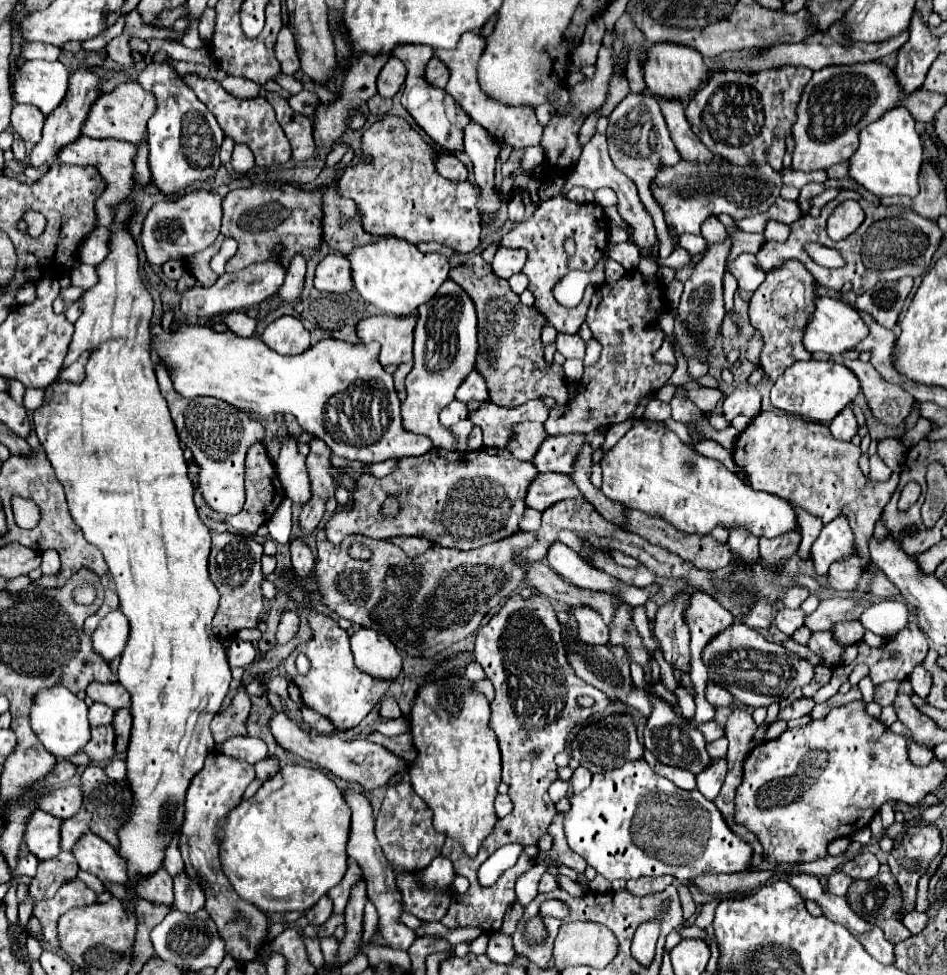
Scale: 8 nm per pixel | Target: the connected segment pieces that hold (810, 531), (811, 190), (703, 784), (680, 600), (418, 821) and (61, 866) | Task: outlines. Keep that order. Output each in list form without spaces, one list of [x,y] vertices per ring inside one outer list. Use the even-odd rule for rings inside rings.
[[[793,506],[793,510],[795,510],[795,514],[797,514],[797,522],[799,522],[799,526],[801,526],[801,536],[803,536],[803,540],[801,540],[801,544],[799,544],[799,550],[797,550],[797,556],[799,556],[801,560],[807,560],[807,558],[809,558],[809,548],[811,548],[811,544],[815,542],[815,538],[819,536],[819,532],[821,532],[821,528],[823,528],[823,522],[821,522],[817,516],[805,512],[805,510],[799,508],[799,506]]]
[[[810,182],[806,184],[801,190],[797,202],[804,214],[807,214],[811,209],[811,198],[819,195],[825,190],[825,187],[821,183]]]
[[[713,760],[711,768],[705,768],[705,772],[701,772],[697,776],[697,790],[707,798],[707,800],[715,800],[721,786],[723,786],[723,776],[727,774],[727,762],[723,760]]]
[[[679,594],[677,598],[673,598],[671,602],[659,608],[655,618],[655,636],[661,644],[665,662],[683,670],[679,686],[685,688],[691,696],[695,696],[695,690],[689,678],[691,650],[689,650],[687,624],[683,624],[683,604],[687,604],[687,594]]]
[[[407,780],[397,782],[393,786],[387,788],[383,806],[379,810],[377,816],[377,824],[375,824],[375,832],[377,832],[377,840],[385,852],[385,858],[389,862],[389,866],[397,872],[415,872],[415,870],[423,870],[425,866],[431,864],[431,860],[435,856],[441,854],[443,842],[445,842],[445,834],[437,840],[437,834],[433,828],[433,812],[429,810],[429,806],[413,792],[411,784]]]
[[[59,852],[55,858],[39,862],[37,874],[29,884],[29,898],[25,898],[19,904],[21,924],[25,926],[29,922],[35,902],[51,898],[57,892],[59,884],[65,884],[67,880],[77,878],[77,872],[79,872],[79,868],[77,868],[71,852]]]

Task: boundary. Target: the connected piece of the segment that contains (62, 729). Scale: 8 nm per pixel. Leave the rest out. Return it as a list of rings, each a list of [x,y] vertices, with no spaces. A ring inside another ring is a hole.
[[[65,686],[43,688],[33,696],[33,704],[29,710],[31,730],[37,734],[41,744],[57,758],[69,758],[89,742],[89,722],[87,722],[87,704],[79,700]]]

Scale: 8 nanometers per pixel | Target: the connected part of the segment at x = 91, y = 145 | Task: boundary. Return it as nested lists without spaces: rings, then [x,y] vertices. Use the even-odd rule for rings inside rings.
[[[79,136],[75,142],[67,144],[57,152],[57,162],[59,164],[79,164],[79,166],[95,166],[99,174],[107,180],[109,188],[97,198],[95,202],[95,224],[97,226],[107,226],[115,218],[115,204],[119,204],[123,198],[129,196],[133,188],[133,156],[135,156],[135,146],[127,144],[123,140],[95,140],[87,136]]]

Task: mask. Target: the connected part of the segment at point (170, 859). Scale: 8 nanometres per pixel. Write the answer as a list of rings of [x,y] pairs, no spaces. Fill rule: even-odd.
[[[177,834],[177,836],[173,838],[173,842],[169,844],[169,848],[167,848],[167,858],[165,858],[165,870],[167,870],[171,876],[177,876],[177,874],[183,870],[183,860],[181,860],[177,842],[179,842],[179,834]]]

